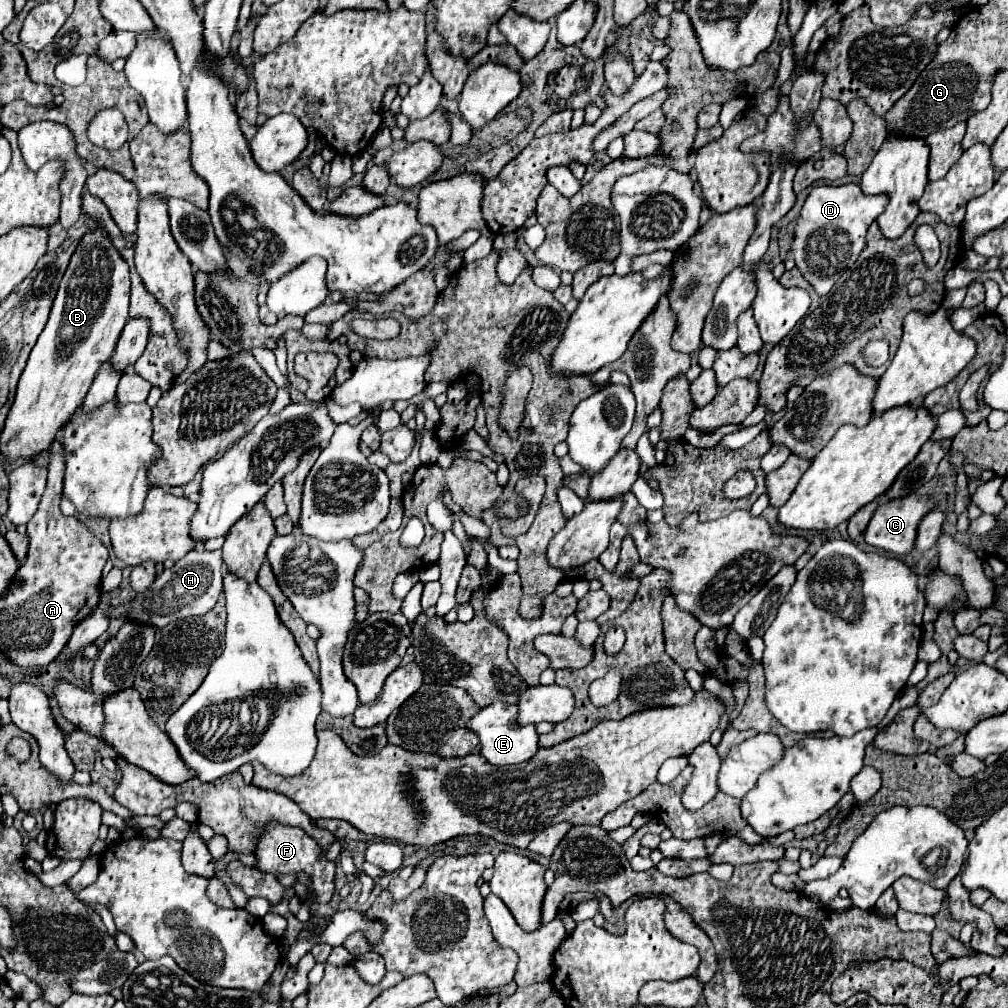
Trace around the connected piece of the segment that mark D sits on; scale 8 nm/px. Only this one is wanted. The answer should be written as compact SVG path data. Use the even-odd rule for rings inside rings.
M847 183L841 187L813 187L793 233L791 253L801 275L813 285L813 289L823 297L839 281L839 277L853 269L859 253L865 247L865 235L869 225L883 213L887 199L867 197L857 183Z

